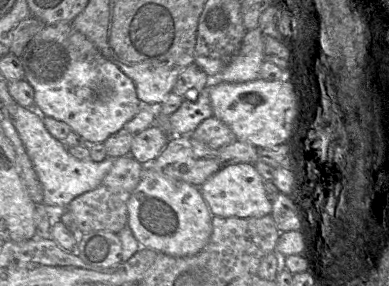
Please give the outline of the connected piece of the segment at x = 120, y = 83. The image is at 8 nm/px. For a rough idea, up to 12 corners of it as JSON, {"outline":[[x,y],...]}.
{"outline":[[72,22],[19,58],[41,116],[104,143],[144,106]]}

